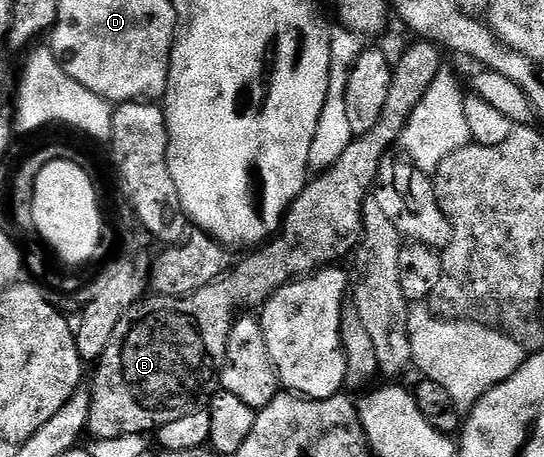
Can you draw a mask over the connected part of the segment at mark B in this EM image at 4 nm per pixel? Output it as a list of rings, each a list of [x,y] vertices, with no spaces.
[[[415,42],[400,56],[400,61],[395,61],[392,69],[392,77],[390,78],[390,90],[386,93],[386,106],[382,106],[382,118],[378,118],[378,122],[368,132],[359,133],[352,141],[350,146],[346,146],[346,150],[342,150],[342,158],[338,158],[338,162],[334,162],[323,172],[313,175],[308,183],[304,185],[303,190],[296,196],[296,201],[288,207],[288,211],[282,221],[282,227],[279,229],[278,235],[271,242],[265,243],[263,246],[257,247],[244,261],[237,263],[226,275],[214,281],[210,286],[202,286],[202,290],[198,290],[189,296],[157,296],[149,295],[147,298],[140,300],[129,312],[122,318],[122,322],[118,322],[118,326],[114,326],[114,335],[110,338],[110,346],[106,346],[104,353],[100,355],[98,363],[95,365],[96,373],[92,376],[92,385],[90,391],[92,393],[92,405],[90,406],[90,418],[88,419],[87,435],[93,441],[98,440],[113,440],[114,438],[122,438],[126,434],[138,434],[144,436],[148,432],[155,433],[162,426],[166,426],[166,422],[175,422],[178,418],[186,418],[186,414],[194,414],[197,410],[203,409],[206,402],[211,401],[212,397],[218,391],[220,383],[220,369],[224,367],[224,355],[226,354],[226,346],[230,338],[230,330],[233,324],[238,319],[238,311],[236,308],[244,308],[240,310],[256,310],[267,302],[267,300],[276,293],[280,288],[292,283],[293,280],[301,279],[305,276],[312,275],[313,272],[327,268],[340,262],[343,256],[351,257],[360,245],[360,240],[363,238],[363,208],[364,200],[370,196],[368,187],[377,183],[380,174],[380,163],[384,156],[389,155],[393,151],[394,145],[399,141],[402,130],[408,124],[410,114],[414,114],[414,106],[418,106],[418,102],[422,100],[426,90],[434,82],[434,78],[442,71],[440,64],[441,49],[432,42]]]

